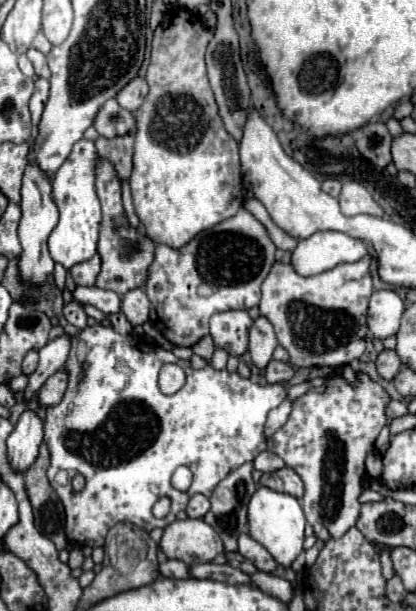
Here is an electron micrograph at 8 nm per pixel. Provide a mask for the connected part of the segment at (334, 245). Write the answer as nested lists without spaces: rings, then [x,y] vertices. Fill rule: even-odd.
[[[315,232],[299,240],[291,264],[301,276],[313,276],[341,262],[357,262],[367,254],[367,244],[341,232]]]

